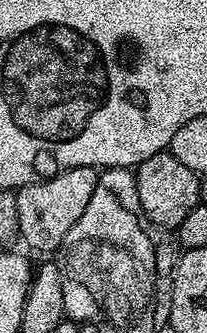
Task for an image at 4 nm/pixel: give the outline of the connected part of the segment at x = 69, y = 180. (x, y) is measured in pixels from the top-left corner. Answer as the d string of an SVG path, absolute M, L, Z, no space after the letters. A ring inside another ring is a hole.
M76 166L70 170L62 170L52 178L43 178L20 187L16 191L20 241L33 250L60 251L67 232L75 228L75 220L83 216L87 203L91 201L91 192L95 192L98 173L96 166Z

